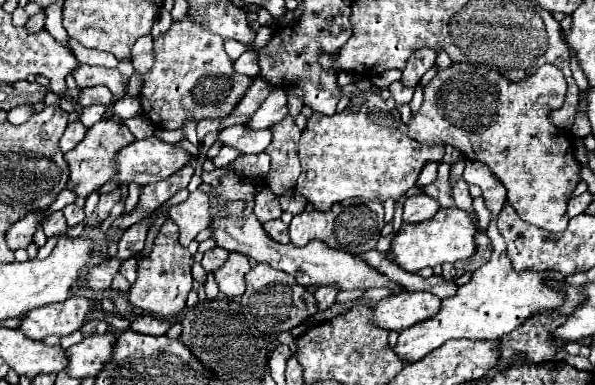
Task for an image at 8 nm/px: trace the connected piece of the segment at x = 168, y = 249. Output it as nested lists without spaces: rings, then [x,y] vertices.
[[[166,218],[166,222],[160,226],[158,236],[154,238],[152,252],[148,256],[136,256],[136,262],[138,262],[138,270],[136,270],[138,276],[130,286],[128,300],[136,308],[148,314],[154,314],[158,318],[164,318],[164,320],[176,318],[184,310],[186,296],[192,288],[192,274],[190,274],[192,254],[188,252],[188,248],[180,246],[178,226],[170,218]]]

